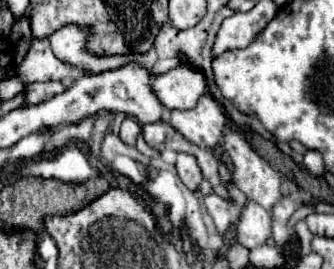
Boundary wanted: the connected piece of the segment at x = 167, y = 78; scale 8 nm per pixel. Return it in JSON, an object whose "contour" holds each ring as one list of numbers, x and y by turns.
{"contour":[[178,64,166,74,156,76,152,82,152,90,156,90,156,96,166,108,190,110,206,92,206,80,200,70,188,64]]}

